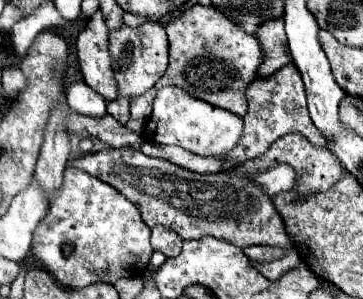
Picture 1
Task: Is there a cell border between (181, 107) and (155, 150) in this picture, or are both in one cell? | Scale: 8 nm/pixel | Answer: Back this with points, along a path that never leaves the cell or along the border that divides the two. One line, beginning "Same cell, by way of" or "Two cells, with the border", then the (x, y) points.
Two cells, with the border (147, 140), (157, 144), (180, 146), (185, 150), (189, 150), (189, 152), (193, 152), (193, 154), (198, 154), (205, 158), (217, 157), (223, 160)

